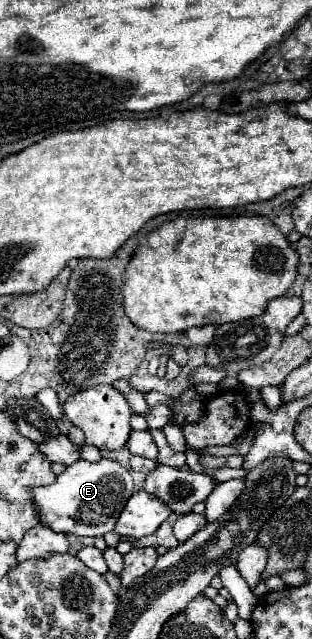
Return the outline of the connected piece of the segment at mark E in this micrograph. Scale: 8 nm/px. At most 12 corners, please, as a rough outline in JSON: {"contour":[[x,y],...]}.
{"contour":[[111,458],[77,460],[33,490],[41,524],[105,536],[133,494]]}

